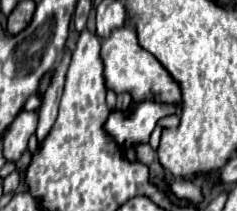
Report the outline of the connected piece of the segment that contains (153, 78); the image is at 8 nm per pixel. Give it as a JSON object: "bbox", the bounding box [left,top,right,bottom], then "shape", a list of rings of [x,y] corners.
{"bbox":[101,24,181,104],"shape":[[[125,24],[111,32],[109,38],[101,40],[101,60],[103,60],[103,78],[107,90],[113,90],[115,94],[129,92],[133,102],[153,100],[159,104],[179,104],[181,92],[177,82],[169,78],[169,72],[149,54],[147,50],[141,50],[137,42],[137,34],[131,24]]]}

